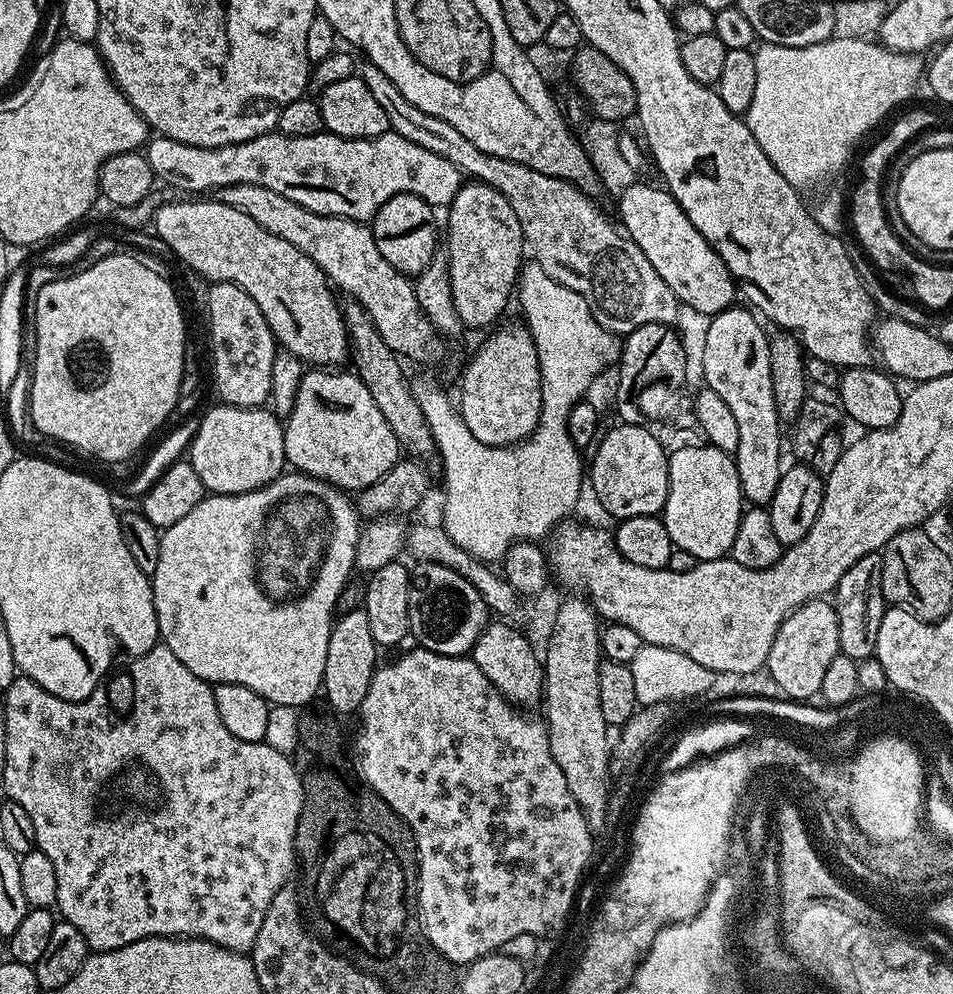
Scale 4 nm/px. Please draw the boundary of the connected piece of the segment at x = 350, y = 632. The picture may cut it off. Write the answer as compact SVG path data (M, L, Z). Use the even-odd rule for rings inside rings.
M363 607L350 609L341 620L339 617L333 623L330 646L326 646L326 670L322 685L323 695L328 695L328 704L333 708L333 713L359 713L366 698L366 690L370 690L372 676L378 667L376 652L378 646L374 642L374 634L370 634L370 618L366 618Z

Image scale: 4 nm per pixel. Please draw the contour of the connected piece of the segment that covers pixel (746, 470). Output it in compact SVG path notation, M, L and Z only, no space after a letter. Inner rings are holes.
M733 306L711 317L706 337L706 350L703 355L704 383L710 390L714 390L714 394L719 394L722 397L722 402L726 402L726 406L730 406L730 411L734 413L734 419L738 421L738 450L734 454L734 459L736 461L736 469L738 470L738 478L740 479L740 489L744 492L745 501L752 506L768 506L771 505L774 494L778 490L778 482L780 481L780 473L782 471L782 463L780 464L780 428L782 428L782 421L778 418L778 410L774 402L774 386L770 386L769 333L764 333L763 326L747 312L747 310L749 311L747 307L744 308Z

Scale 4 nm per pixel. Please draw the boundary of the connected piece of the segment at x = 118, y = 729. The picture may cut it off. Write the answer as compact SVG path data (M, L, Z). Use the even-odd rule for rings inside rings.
M157 646L127 662L121 672L113 671L85 700L63 700L42 690L33 680L14 680L2 696L2 718L6 722L6 774L2 784L8 791L7 799L18 802L30 822L34 822L36 848L50 858L58 873L59 915L82 930L82 938L86 938L92 952L118 950L147 936L174 936L209 940L226 950L251 953L258 930L262 930L262 918L266 918L274 894L289 883L292 863L298 859L296 827L302 814L304 791L295 763L288 754L279 753L265 742L242 742L242 738L234 738L222 726L222 718L218 718L213 685L198 678L198 674L190 674L169 648Z

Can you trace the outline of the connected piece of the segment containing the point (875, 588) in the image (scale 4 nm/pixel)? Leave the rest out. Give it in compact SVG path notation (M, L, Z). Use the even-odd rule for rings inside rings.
M871 552L858 558L858 562L854 562L854 566L846 570L846 574L842 574L834 593L834 607L838 614L841 653L857 662L873 659L878 642L878 626L882 626L882 614L886 607L882 594L882 555L880 552Z

